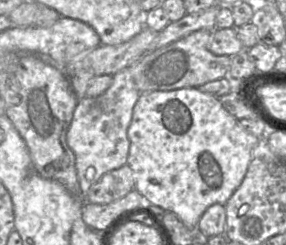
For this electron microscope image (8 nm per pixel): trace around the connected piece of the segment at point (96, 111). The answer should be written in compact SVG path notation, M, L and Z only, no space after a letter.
M128 66L113 75L112 85L102 95L95 98L85 97L78 101L66 142L75 155L81 195L87 194L104 174L127 165L130 149L127 131L140 95L131 66Z

